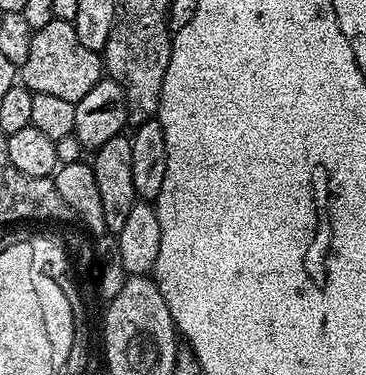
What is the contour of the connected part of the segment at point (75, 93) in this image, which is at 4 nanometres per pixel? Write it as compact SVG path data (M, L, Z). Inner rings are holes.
M53 20L44 23L44 27L35 29L32 35L32 48L28 50L28 59L24 59L24 63L20 66L21 84L29 87L31 93L53 95L59 99L68 99L75 103L84 99L84 95L88 95L88 91L92 91L92 87L96 87L96 83L103 80L103 77L104 62L101 56L93 53L88 47L84 47L84 43L80 43L73 21Z

